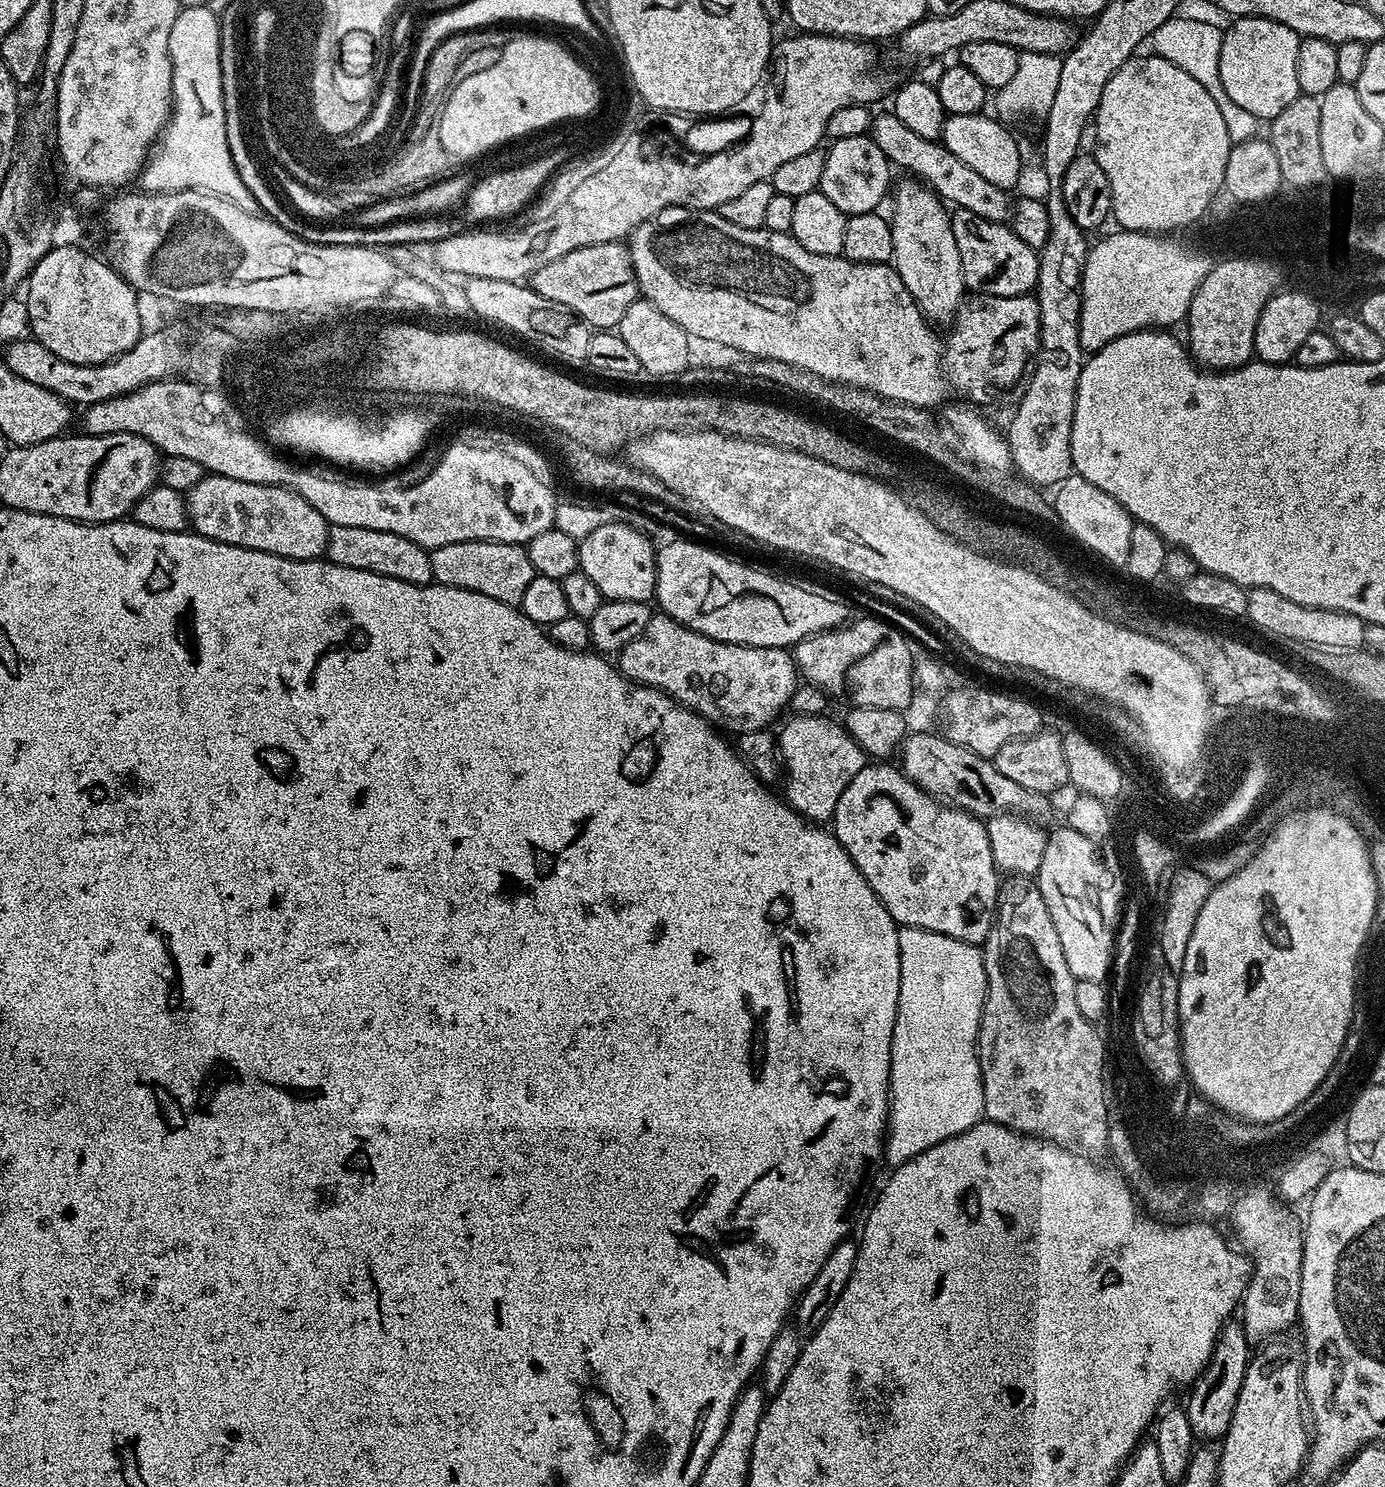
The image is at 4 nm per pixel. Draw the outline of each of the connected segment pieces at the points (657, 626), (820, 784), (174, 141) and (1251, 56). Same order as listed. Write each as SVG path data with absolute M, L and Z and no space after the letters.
M656 614L646 626L646 630L642 630L638 638L634 638L619 651L618 667L621 674L629 680L637 684L646 684L649 688L656 688L684 707L699 712L713 725L721 729L729 728L733 734L739 734L767 729L768 723L786 708L786 698L791 697L794 691L798 673L791 663L776 665L776 656L778 656L777 649L751 648L745 644L718 642L686 627L685 624L679 624L673 616Z
M793 715L780 736L778 732L778 756L784 759L784 768L788 771L783 799L804 819L813 822L828 822L835 817L842 790L854 782L854 774L866 763L866 753L848 733L847 727L826 715Z
M207 5L181 7L178 18L174 18L174 30L170 30L174 107L138 177L139 187L145 192L203 188L206 192L225 192L236 198L249 195L243 178L236 171L227 140L220 31L221 17Z
M1242 16L1231 23L1224 32L1220 55L1222 90L1230 94L1235 105L1254 114L1257 121L1271 122L1302 94L1298 86L1298 50L1302 38L1288 26L1261 16Z

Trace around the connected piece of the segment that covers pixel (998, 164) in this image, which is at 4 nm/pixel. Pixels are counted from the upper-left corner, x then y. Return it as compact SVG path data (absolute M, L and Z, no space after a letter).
M958 114L948 116L944 121L942 143L954 158L966 162L970 170L982 174L986 182L994 182L994 186L1005 190L1012 187L1020 180L1020 148L1016 140L999 124L999 119L991 120L985 114Z

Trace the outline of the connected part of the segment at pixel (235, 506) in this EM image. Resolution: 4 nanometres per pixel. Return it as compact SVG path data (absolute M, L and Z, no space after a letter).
M206 474L186 492L191 531L223 544L254 548L292 560L319 559L328 545L328 521L296 491Z

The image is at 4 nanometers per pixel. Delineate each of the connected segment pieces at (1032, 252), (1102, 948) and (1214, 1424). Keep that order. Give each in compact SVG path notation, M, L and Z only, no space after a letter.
M956 208L951 213L950 219L954 230L954 242L958 242L958 258L962 262L965 289L972 291L973 288L976 291L973 293L980 296L997 296L998 298L1023 296L1035 289L1040 260L1037 249L1022 242L1022 238L1018 238L1018 234L1014 234L1007 223L996 224L993 220L982 218L965 208Z
M1062 826L1056 833L1053 831L1049 835L1046 850L1040 859L1040 871L1034 879L1042 890L1042 898L1046 898L1050 918L1054 918L1054 930L1058 930L1058 939L1062 942L1062 954L1066 954L1066 966L1070 966L1073 976L1077 980L1107 981L1108 971L1114 968L1111 936L1120 896L1120 879L1117 873L1105 867L1096 848L1084 840L1076 829Z
M1236 1318L1229 1319L1220 1331L1216 1345L1212 1347L1210 1362L1200 1373L1200 1377L1194 1381L1194 1387L1191 1389L1192 1397L1188 1402L1186 1401L1189 1424L1194 1436L1201 1441L1212 1442L1212 1439L1223 1438L1228 1432L1234 1406L1238 1402L1238 1394L1242 1390L1242 1382L1246 1378L1250 1359L1248 1347L1250 1347L1250 1341L1248 1335L1244 1333L1243 1323Z

